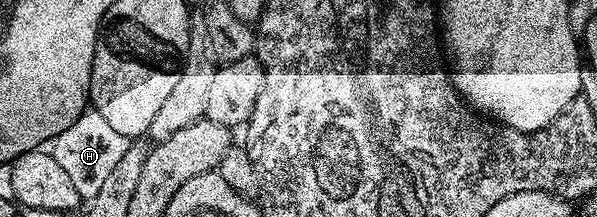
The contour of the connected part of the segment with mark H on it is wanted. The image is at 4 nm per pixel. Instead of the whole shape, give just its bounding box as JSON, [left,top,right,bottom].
[51,107,130,201]

